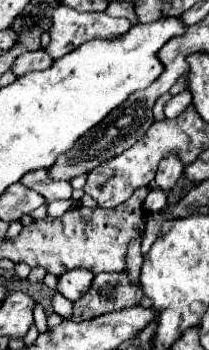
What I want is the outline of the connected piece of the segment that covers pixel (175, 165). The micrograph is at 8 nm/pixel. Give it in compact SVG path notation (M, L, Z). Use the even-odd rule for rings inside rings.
M168 153L168 155L158 163L156 179L154 179L154 181L156 181L156 185L158 185L160 189L168 191L168 189L172 189L172 187L176 185L176 181L178 181L180 175L182 175L182 171L184 171L182 161L180 161L176 155Z

